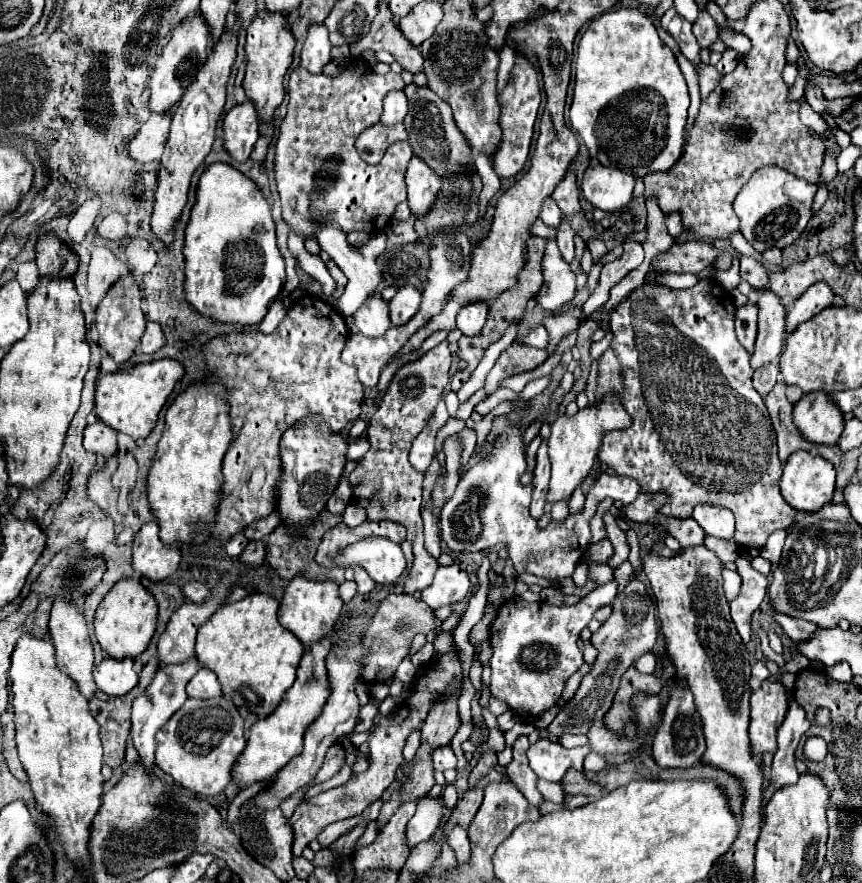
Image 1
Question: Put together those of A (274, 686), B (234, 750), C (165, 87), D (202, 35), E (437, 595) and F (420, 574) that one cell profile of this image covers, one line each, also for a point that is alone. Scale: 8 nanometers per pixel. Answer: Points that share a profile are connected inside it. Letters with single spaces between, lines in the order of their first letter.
A
B
C D
E
F

